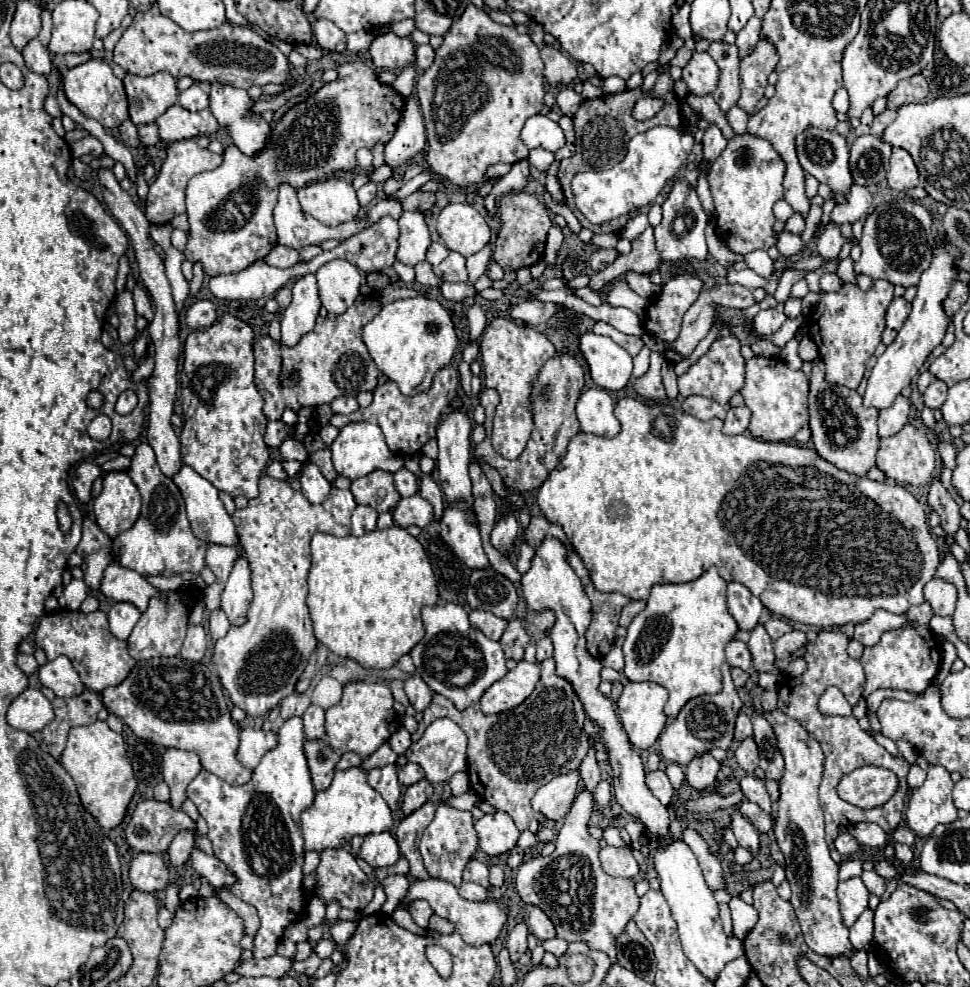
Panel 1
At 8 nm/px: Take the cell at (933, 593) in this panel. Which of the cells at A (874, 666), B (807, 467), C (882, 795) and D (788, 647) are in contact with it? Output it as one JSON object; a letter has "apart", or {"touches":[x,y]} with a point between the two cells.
{"A":{"touches":[930,606]},"B":{"touches":[923,589]},"C":"apart","D":"apart"}

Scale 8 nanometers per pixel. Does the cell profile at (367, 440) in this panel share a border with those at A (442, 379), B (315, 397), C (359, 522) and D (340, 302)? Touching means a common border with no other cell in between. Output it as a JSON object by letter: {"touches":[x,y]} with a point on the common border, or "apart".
{"A":{"touches":[381,432]},"B":"apart","C":"apart","D":"apart"}

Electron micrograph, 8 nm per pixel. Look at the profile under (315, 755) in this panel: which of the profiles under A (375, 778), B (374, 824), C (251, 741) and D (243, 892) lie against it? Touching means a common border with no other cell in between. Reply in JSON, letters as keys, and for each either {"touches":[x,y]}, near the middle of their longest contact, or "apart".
{"A":"apart","B":{"touches":[329,785]},"C":"apart","D":{"touches":[308,766]}}

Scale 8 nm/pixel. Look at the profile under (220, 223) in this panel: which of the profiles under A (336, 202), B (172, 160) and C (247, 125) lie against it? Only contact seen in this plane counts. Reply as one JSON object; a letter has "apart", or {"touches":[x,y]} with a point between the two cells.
{"A":{"touches":[313,181]},"B":{"touches":[195,175]},"C":{"touches":[254,154]}}

